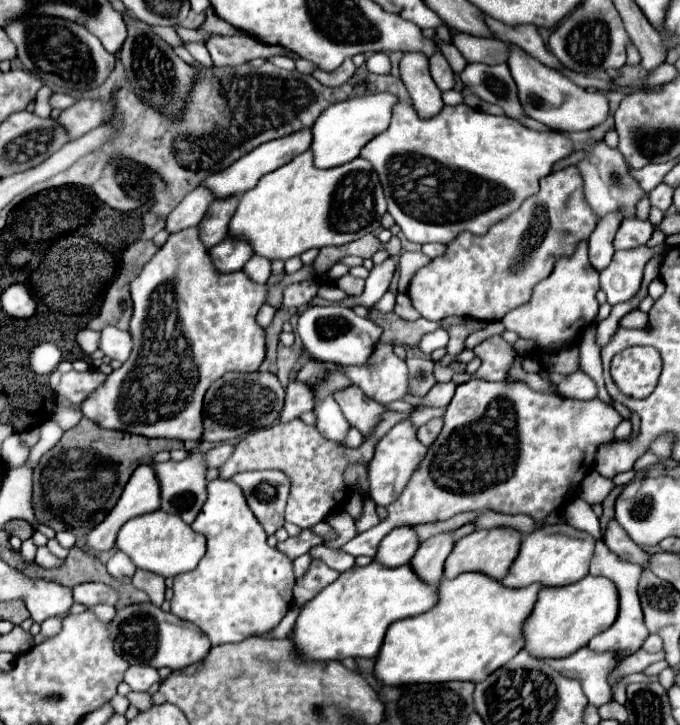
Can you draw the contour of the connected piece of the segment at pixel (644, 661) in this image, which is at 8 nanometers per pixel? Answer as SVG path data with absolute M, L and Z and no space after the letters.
M640 650L640 652L636 652L636 654L632 654L630 658L622 660L622 662L614 668L614 672L610 674L608 682L610 682L610 686L614 686L620 678L624 678L624 676L628 676L628 674L634 674L634 672L642 672L648 664L658 662L658 660L664 660L664 652L658 652L658 654L648 654L648 652Z

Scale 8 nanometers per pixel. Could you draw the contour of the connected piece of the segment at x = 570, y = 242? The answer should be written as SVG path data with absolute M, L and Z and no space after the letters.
M566 166L540 180L540 192L526 198L514 216L494 224L488 234L460 234L448 244L448 256L432 260L412 276L406 294L428 320L462 316L498 322L510 310L526 304L532 288L554 270L556 260L572 256L578 242L588 240L596 224L598 218L584 198L578 168Z

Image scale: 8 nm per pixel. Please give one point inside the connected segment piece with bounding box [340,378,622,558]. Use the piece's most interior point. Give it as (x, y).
(504, 446)

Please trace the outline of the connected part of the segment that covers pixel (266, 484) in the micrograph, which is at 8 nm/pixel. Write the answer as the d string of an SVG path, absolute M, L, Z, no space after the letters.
M240 472L232 480L244 490L248 506L266 534L274 534L284 526L284 508L290 494L290 480L284 472Z

